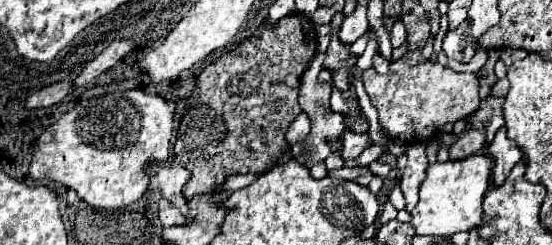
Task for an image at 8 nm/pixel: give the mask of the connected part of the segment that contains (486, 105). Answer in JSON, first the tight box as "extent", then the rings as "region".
{"extent":[471,96,503,142],"region":[[[487,96],[487,98],[481,102],[479,110],[471,116],[473,128],[481,128],[481,124],[489,124],[489,126],[485,126],[487,142],[491,142],[491,138],[495,136],[495,132],[503,126],[503,112],[501,112],[501,106],[503,106],[503,100],[501,100],[501,98]]]}

